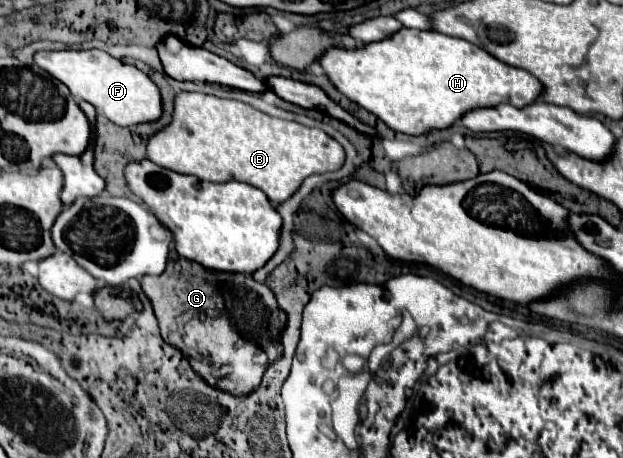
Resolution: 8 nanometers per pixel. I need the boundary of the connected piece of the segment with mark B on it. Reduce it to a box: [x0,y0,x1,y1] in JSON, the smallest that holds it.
[148,92,346,204]

